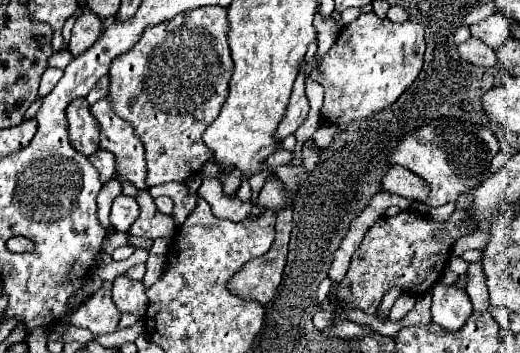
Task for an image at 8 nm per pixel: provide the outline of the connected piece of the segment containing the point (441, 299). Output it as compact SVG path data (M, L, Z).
M432 286L432 322L446 330L458 330L466 324L472 314L472 304L468 294L458 286Z

